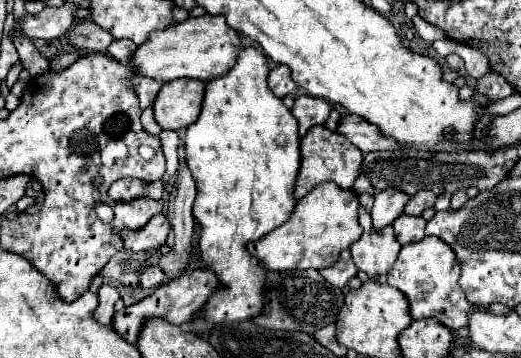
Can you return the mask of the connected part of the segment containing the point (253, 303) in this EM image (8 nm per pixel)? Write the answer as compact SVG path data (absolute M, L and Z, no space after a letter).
M254 47L240 51L236 65L228 75L212 79L206 85L206 95L202 103L202 113L196 123L186 129L184 151L186 163L196 181L196 201L194 201L194 221L200 225L198 237L198 261L202 269L216 273L220 285L214 289L210 299L192 319L190 333L198 337L208 335L208 327L220 327L224 323L250 321L264 309L264 271L266 267L258 263L246 249L250 241L258 241L260 235L268 235L284 221L290 219L296 197L294 183L300 169L300 137L298 123L294 115L284 107L268 87L268 63L266 57Z

